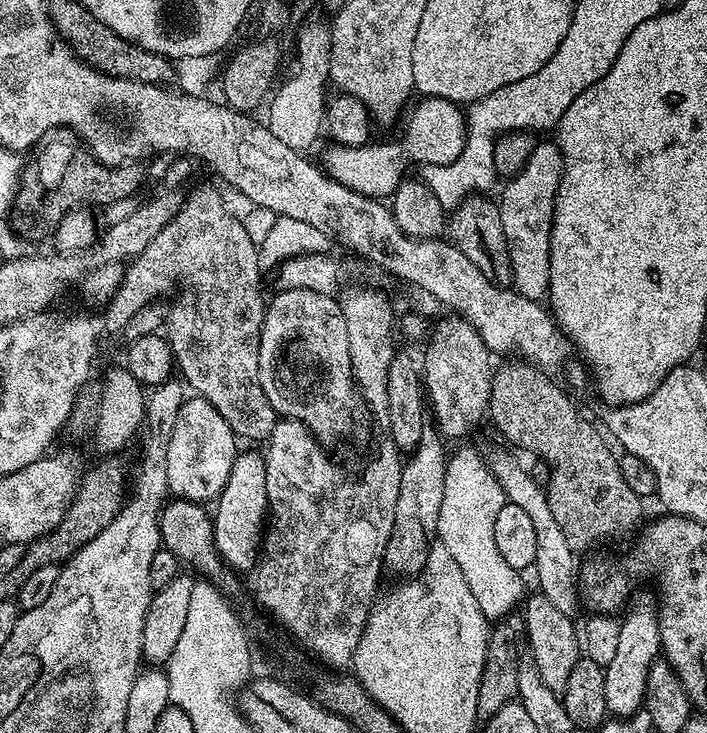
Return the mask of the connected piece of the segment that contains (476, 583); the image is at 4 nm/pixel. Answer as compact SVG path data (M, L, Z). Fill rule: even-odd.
M460 448L448 458L446 490L442 490L442 510L438 514L439 543L450 550L454 562L470 585L470 594L478 601L478 610L490 622L499 622L525 599L524 584L517 565L502 559L502 550L494 542L494 518L506 506L504 490L492 473L489 461L472 448Z

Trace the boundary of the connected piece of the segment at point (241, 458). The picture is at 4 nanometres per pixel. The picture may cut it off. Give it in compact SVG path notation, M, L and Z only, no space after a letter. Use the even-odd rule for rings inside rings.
M258 451L244 452L237 455L232 463L230 478L218 499L215 501L214 542L225 564L239 573L251 573L258 563L262 551L262 537L266 531L266 517L268 515L268 495L266 494L266 466L263 455Z

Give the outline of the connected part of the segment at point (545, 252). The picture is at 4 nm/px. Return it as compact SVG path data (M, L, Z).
M537 143L532 153L526 158L525 165L519 173L507 181L504 193L498 196L500 213L502 214L502 230L508 243L508 257L512 267L511 287L518 294L531 300L543 301L548 294L548 283L552 277L550 270L550 238L552 237L552 219L554 218L554 202L558 194L560 179L564 173L564 156L560 153L559 143Z

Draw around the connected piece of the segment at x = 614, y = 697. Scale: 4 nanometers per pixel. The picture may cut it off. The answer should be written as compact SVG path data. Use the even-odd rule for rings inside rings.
M644 596L640 605L620 620L618 647L614 659L606 665L606 706L613 717L629 716L641 711L644 695L646 694L646 678L650 674L650 666L661 655L660 646L660 618L657 609L653 607L654 600Z

